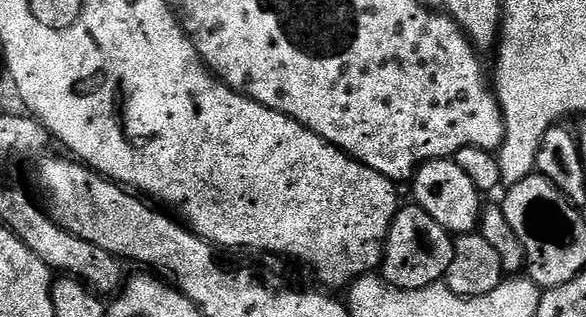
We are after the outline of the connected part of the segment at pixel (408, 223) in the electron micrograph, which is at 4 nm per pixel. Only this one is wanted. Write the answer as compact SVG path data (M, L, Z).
M415 204L401 205L384 244L382 277L389 286L400 290L422 289L439 283L448 273L455 247L453 235L434 216Z

